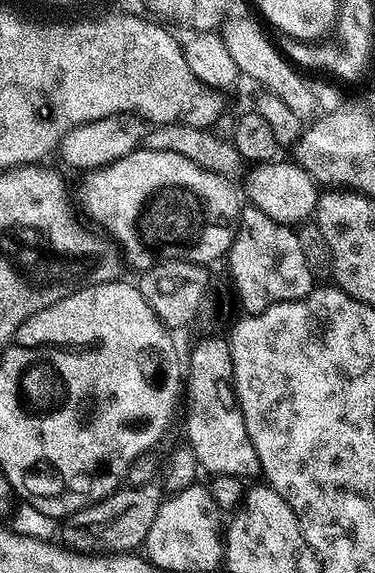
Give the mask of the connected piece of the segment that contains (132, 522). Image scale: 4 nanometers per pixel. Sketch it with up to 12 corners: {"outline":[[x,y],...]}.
{"outline":[[121,486],[67,517],[73,552],[135,553],[165,499]]}

